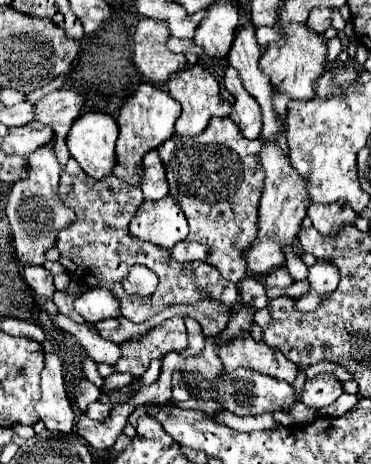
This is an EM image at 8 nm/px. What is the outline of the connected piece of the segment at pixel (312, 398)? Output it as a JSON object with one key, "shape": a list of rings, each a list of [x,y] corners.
{"shape":[[[318,374],[316,378],[306,380],[306,386],[302,390],[302,402],[312,410],[320,410],[332,404],[342,392],[344,392],[342,382],[336,380],[336,376]]]}

